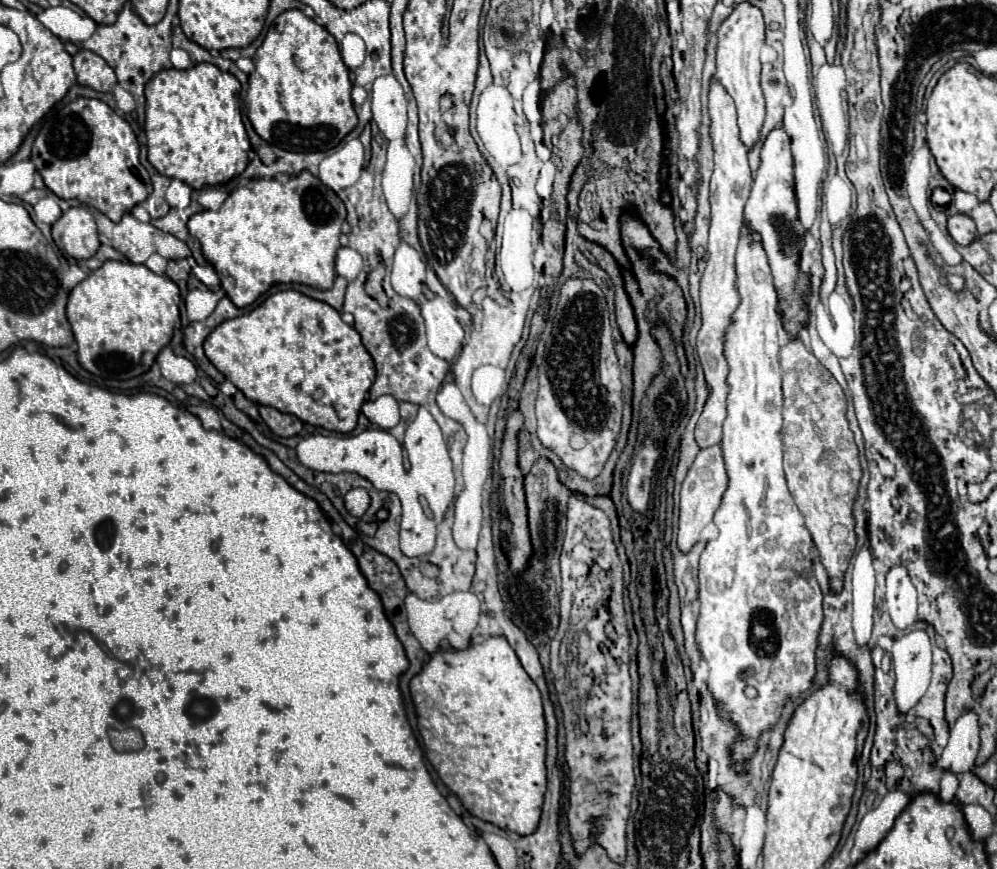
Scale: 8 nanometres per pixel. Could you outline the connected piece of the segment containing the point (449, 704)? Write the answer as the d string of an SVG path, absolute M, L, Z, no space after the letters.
M488 637L462 651L438 651L424 665L422 673L410 681L410 691L426 757L444 785L458 795L466 811L504 831L514 831L522 837L532 835L538 827L546 793L546 725L540 691L522 669L508 641L504 637Z

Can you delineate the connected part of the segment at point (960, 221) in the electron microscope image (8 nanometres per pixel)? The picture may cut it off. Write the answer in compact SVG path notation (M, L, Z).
M954 215L954 217L948 217L948 233L952 235L952 239L966 247L970 245L976 237L978 237L978 231L976 231L976 225L974 221L968 217L968 215Z

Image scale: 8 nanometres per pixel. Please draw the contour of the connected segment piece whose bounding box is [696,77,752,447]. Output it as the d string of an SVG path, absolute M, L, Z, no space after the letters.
M718 77L710 79L708 89L708 113L710 113L710 137L714 145L714 175L710 179L710 205L712 205L712 225L710 225L710 241L706 255L706 269L700 281L700 303L702 303L702 329L698 333L698 357L704 365L706 381L710 385L710 399L704 405L704 411L696 425L696 441L700 447L710 447L720 443L722 421L726 415L726 375L728 365L722 355L724 327L730 323L732 311L738 307L740 297L736 295L736 273L734 273L734 255L740 239L740 229L744 223L744 205L750 195L752 175L748 167L748 151L740 141L738 115L734 99L728 95L726 87Z

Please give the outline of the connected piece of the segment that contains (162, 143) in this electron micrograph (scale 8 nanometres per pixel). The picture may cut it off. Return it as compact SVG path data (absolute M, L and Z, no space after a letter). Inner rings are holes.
M196 63L190 69L164 69L146 83L146 137L148 161L158 173L180 179L192 189L228 183L248 165L250 140L242 122L238 95L241 84L232 73L220 71L212 63Z

